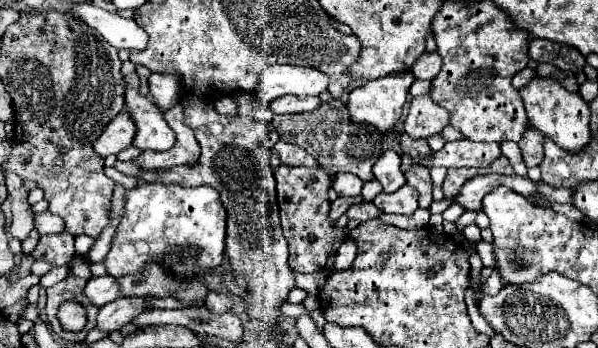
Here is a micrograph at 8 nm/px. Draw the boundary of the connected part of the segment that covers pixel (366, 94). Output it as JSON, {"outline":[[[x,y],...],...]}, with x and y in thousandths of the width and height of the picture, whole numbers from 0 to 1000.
{"outline":[[[687,207],[651,213],[610,236],[584,270],[584,328],[594,351],[614,351],[637,379],[657,368],[671,333],[681,259],[694,236]]]}

